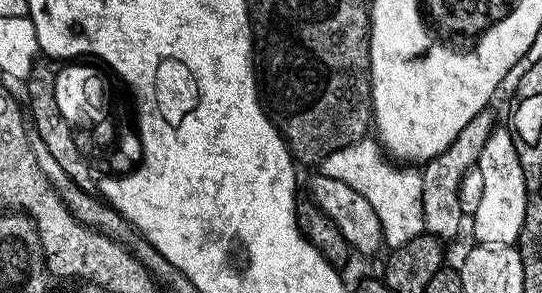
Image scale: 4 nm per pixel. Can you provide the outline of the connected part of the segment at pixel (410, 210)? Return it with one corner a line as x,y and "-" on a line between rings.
371,137
354,142
331,153
319,165
320,174
345,182
361,193
377,213
384,244
394,249
424,234
424,210
421,209
422,174
413,167
395,166
384,155
382,146

